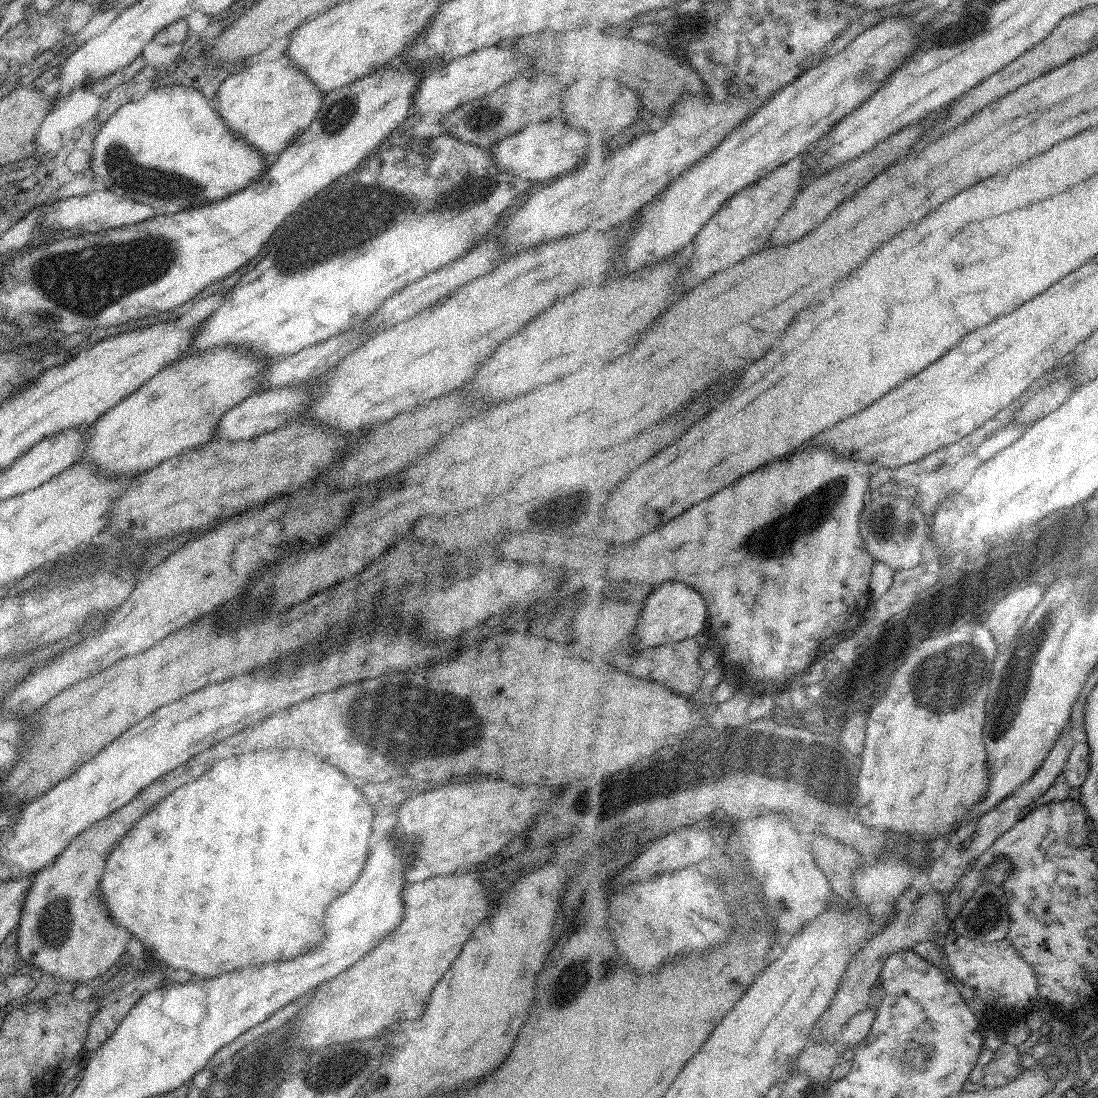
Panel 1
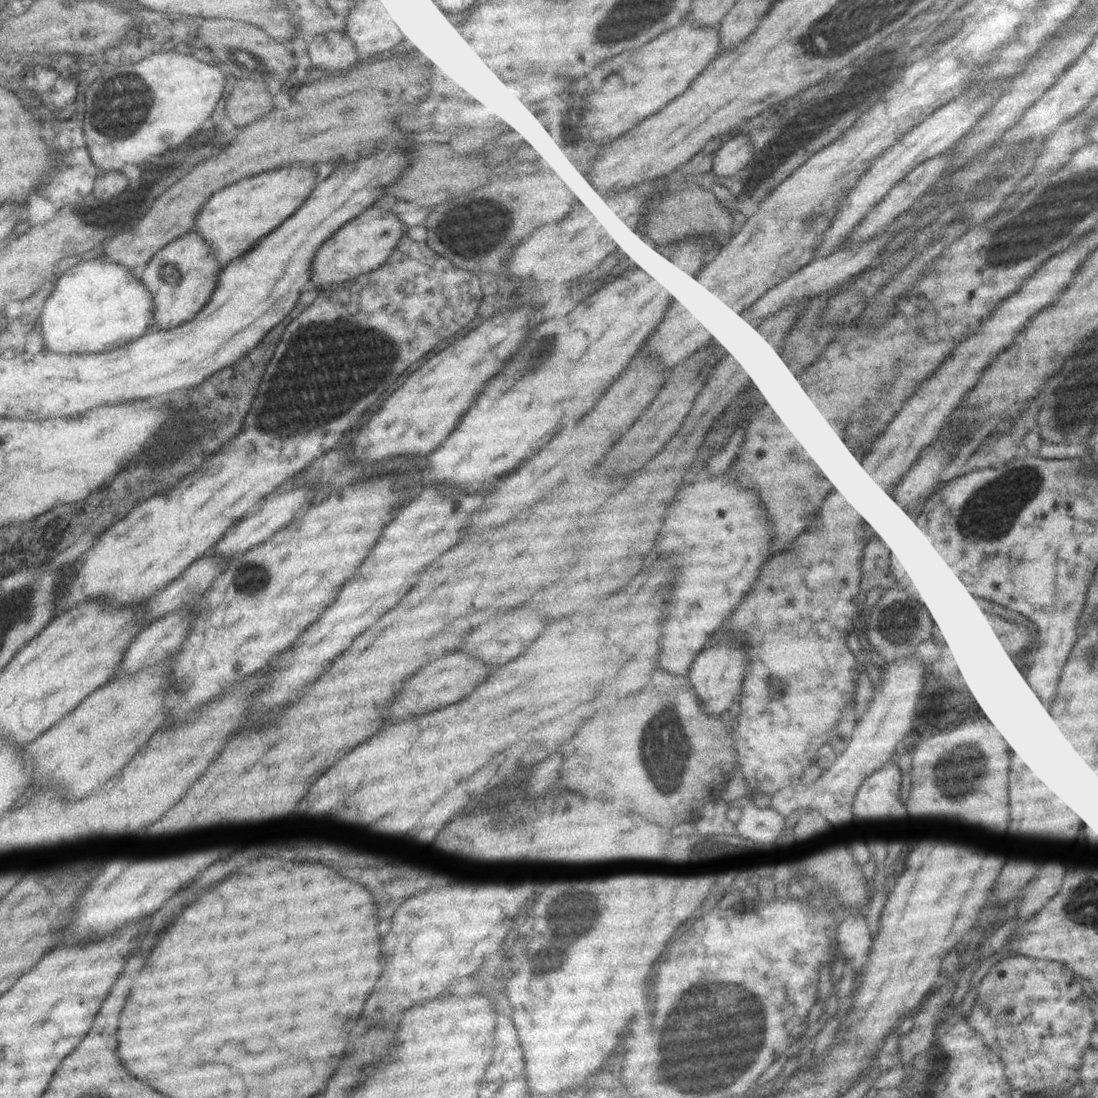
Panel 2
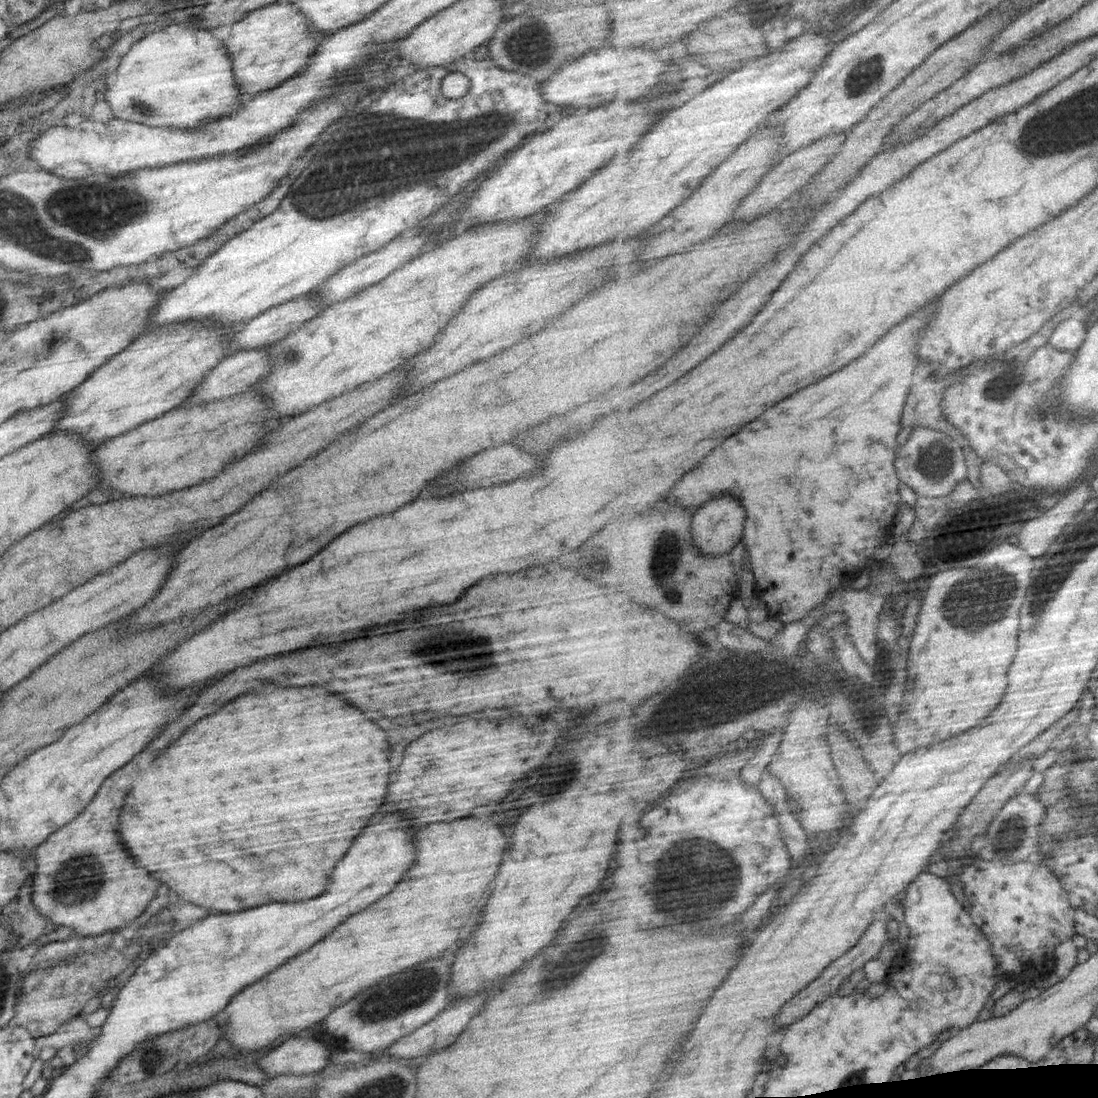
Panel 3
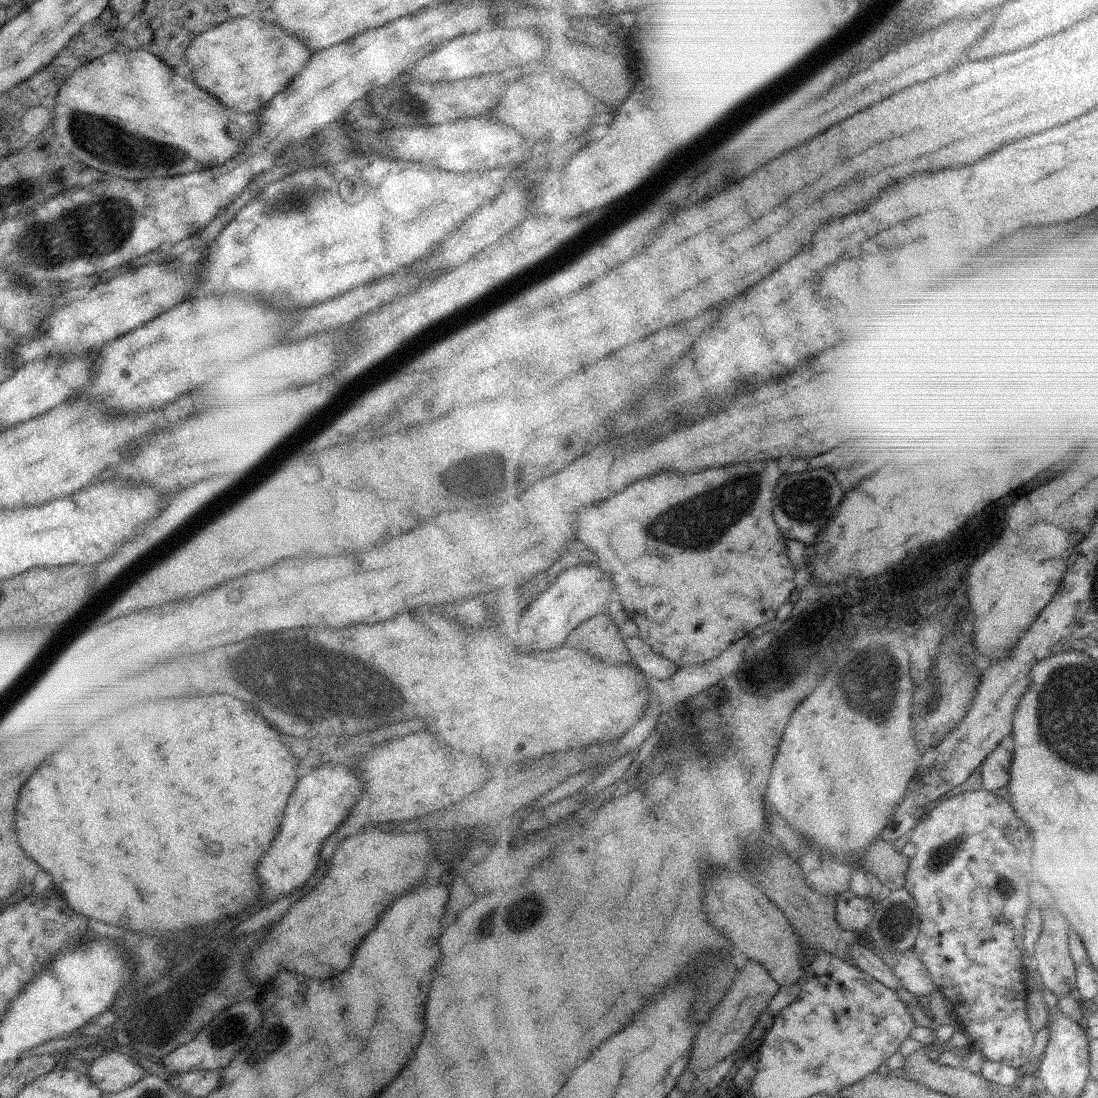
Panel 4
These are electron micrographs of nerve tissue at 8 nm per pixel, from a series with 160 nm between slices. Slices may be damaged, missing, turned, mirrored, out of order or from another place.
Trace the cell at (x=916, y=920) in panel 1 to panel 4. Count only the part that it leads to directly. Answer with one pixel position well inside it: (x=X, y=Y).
(x=727, y=1030)

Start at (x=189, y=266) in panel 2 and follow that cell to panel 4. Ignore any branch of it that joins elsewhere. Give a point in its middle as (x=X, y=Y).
(x=243, y=63)

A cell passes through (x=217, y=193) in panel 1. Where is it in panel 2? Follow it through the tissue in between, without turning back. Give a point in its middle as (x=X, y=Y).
(x=98, y=305)

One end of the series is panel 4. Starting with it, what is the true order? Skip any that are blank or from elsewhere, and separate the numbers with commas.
4, 1, 3, 2

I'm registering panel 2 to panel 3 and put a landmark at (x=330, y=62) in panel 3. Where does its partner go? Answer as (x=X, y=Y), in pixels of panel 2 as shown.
(x=265, y=272)

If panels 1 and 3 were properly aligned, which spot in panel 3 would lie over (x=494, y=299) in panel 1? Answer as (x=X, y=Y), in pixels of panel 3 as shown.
(x=522, y=230)

